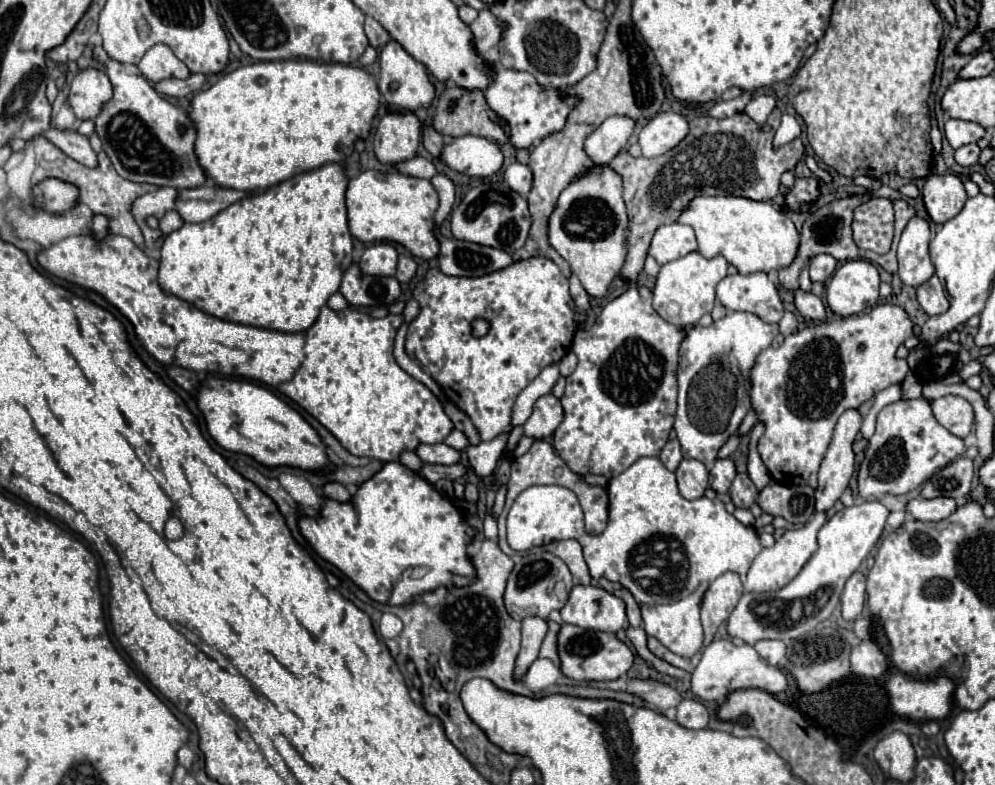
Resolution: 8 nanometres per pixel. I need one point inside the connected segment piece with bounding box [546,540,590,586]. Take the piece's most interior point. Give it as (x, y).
(569, 550)

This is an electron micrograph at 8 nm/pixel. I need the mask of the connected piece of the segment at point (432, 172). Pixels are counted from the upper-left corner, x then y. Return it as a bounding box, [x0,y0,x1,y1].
[396,156,438,178]

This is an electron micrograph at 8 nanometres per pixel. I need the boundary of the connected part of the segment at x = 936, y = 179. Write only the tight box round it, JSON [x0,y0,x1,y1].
[922,174,968,224]

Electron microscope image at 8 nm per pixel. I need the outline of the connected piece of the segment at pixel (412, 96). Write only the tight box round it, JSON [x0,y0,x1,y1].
[378,40,436,110]

